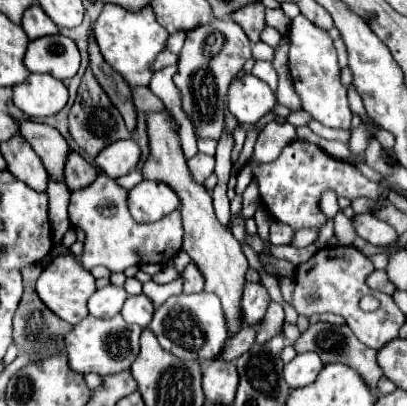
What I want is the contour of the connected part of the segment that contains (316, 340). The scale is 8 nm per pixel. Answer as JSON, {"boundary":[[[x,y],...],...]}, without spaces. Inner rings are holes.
{"boundary":[[[330,323],[310,325],[310,329],[300,335],[300,339],[298,339],[298,343],[294,345],[294,349],[296,349],[298,353],[306,353],[306,351],[318,353],[320,359],[324,361],[324,365],[328,365],[328,363],[344,363],[344,365],[352,367],[352,369],[366,381],[366,385],[368,385],[370,389],[374,389],[376,383],[378,383],[378,379],[382,377],[380,365],[376,363],[376,351],[370,349],[370,347],[366,347],[366,345],[362,345],[362,343],[356,339],[356,335],[352,335],[352,331],[350,331],[346,325],[342,325],[342,327],[330,325]]]}

